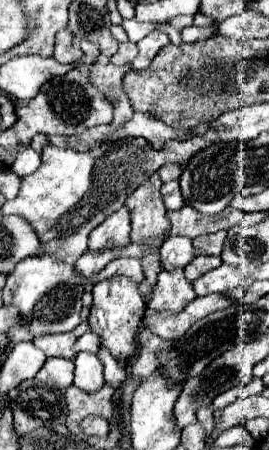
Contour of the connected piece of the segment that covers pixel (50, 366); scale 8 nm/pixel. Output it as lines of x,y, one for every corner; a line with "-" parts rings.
47,358
43,368
37,372
37,380
51,388
65,390
73,384
73,362
65,358

